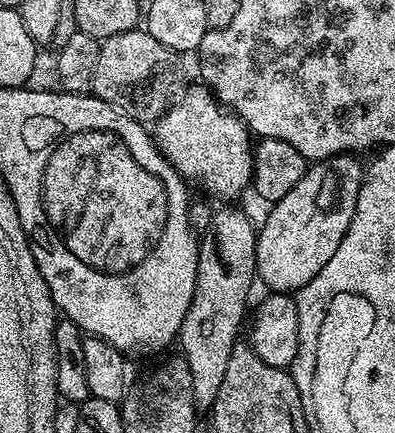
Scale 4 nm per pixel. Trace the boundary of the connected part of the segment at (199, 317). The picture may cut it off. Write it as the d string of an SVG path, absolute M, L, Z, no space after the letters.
M224 205L221 211L212 215L204 235L199 240L198 277L194 297L190 301L190 309L186 309L186 317L182 317L178 347L182 352L184 363L189 367L190 377L193 379L193 401L197 408L210 409L214 405L214 397L218 397L218 388L222 386L222 377L226 374L226 365L230 362L230 353L237 342L236 334L240 331L240 322L244 319L244 310L248 307L248 294L252 291L252 282L257 282L256 273L256 233L248 215L236 205Z

